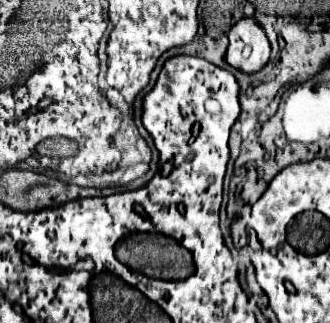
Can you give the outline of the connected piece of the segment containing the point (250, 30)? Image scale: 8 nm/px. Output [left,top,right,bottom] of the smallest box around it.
[225,17,269,73]

